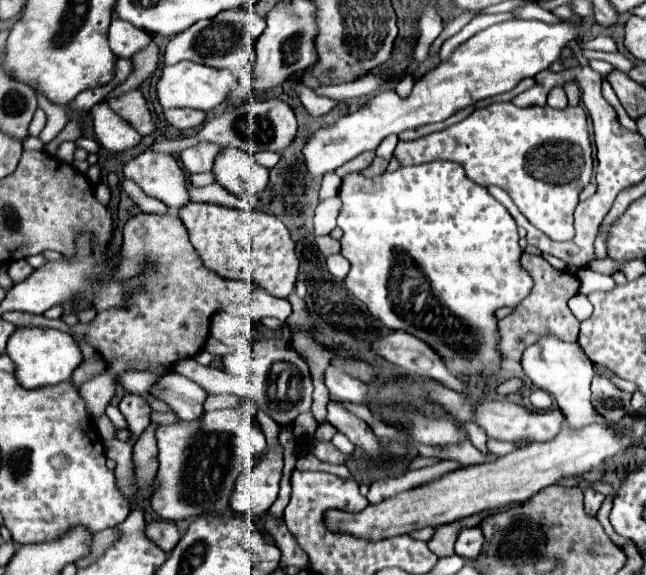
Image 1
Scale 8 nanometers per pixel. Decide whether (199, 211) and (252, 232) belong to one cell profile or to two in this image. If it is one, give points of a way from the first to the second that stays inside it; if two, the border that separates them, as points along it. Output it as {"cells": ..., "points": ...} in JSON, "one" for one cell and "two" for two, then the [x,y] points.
{"cells":"one","points":[[208,224],[250,227]]}

